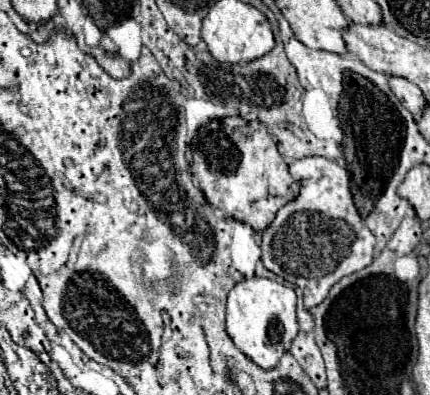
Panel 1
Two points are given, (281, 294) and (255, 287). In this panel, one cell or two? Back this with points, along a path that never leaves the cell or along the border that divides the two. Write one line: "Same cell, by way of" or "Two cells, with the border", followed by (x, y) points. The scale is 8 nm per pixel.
Same cell, by way of (279, 289)

